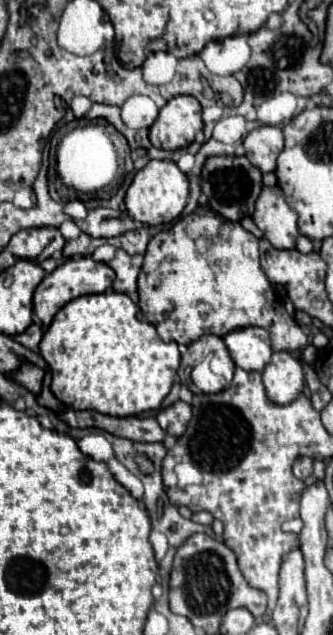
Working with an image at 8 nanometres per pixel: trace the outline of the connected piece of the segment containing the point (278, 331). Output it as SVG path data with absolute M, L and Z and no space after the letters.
M198 207L194 213L176 221L168 231L160 231L148 243L144 265L138 275L138 307L140 319L154 325L162 341L176 341L188 345L202 335L226 337L230 331L246 327L262 327L270 335L272 351L298 351L308 345L308 337L302 327L290 317L286 307L278 303L276 293L260 267L258 239L244 231L240 223L224 223L218 215L212 215L208 207Z

